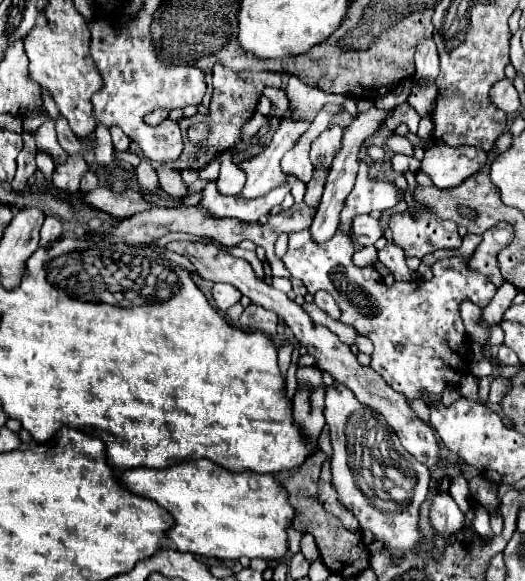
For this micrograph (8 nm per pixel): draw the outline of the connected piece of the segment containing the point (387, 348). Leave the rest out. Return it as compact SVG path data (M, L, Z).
M303 229L289 233L283 263L291 277L305 283L309 293L317 293L319 289L329 291L341 307L341 321L373 341L375 349L369 367L377 371L393 391L401 393L407 401L423 399L425 393L427 405L439 403L447 387L459 387L461 377L469 373L471 365L459 305L471 301L479 307L487 307L497 287L483 273L469 269L463 257L437 261L431 267L433 277L427 281L395 281L389 287L375 267L355 267L351 261L353 253L355 245L349 233L337 229L333 239L313 243L307 229Z

